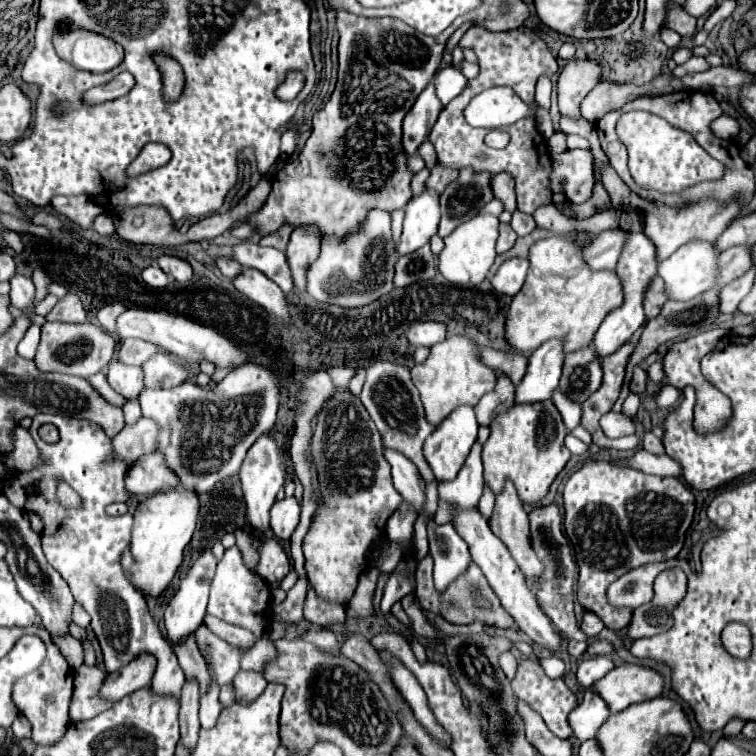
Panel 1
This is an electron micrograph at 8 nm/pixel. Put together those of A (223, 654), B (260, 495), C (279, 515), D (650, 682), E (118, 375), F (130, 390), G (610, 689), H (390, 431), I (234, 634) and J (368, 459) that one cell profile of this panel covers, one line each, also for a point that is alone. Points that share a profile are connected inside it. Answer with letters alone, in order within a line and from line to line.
A
B
C
D G
E F
H
I
J

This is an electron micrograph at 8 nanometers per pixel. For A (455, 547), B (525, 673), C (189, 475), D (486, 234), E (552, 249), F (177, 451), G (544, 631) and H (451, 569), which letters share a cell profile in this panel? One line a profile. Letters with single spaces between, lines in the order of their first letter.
A H
B
C F
D
E
G

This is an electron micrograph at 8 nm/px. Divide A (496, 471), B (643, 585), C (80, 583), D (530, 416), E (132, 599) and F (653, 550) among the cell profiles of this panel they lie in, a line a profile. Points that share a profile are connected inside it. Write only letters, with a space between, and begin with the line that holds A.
A D
B
C E
F

